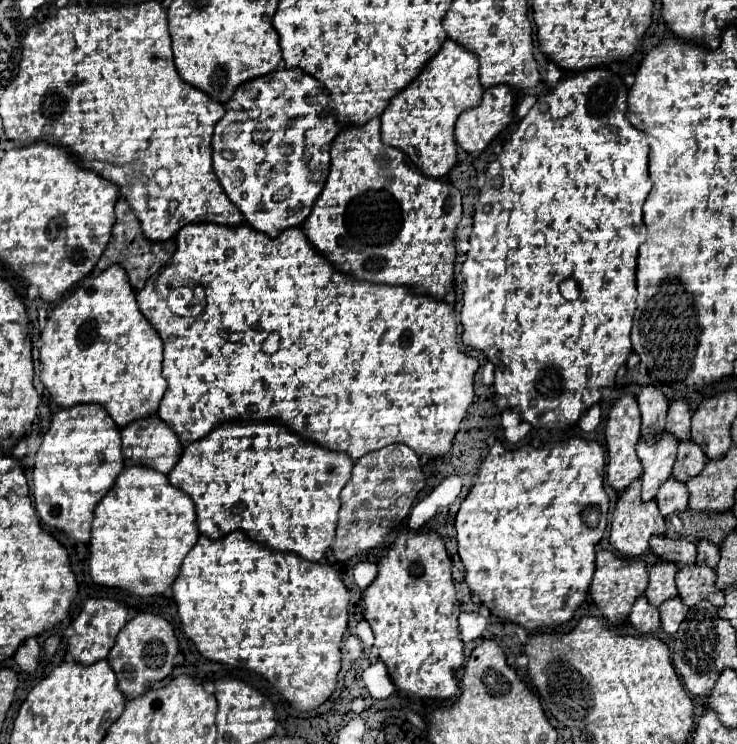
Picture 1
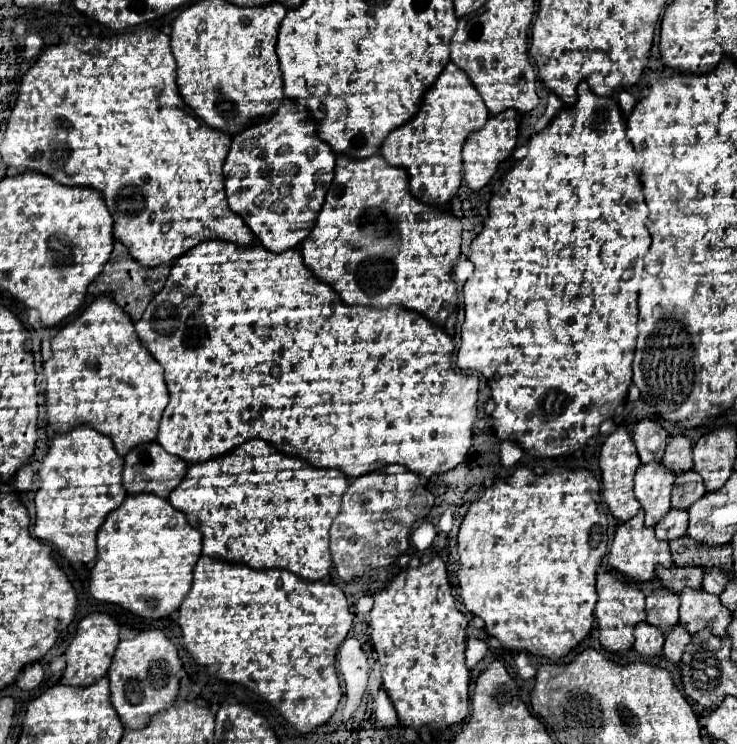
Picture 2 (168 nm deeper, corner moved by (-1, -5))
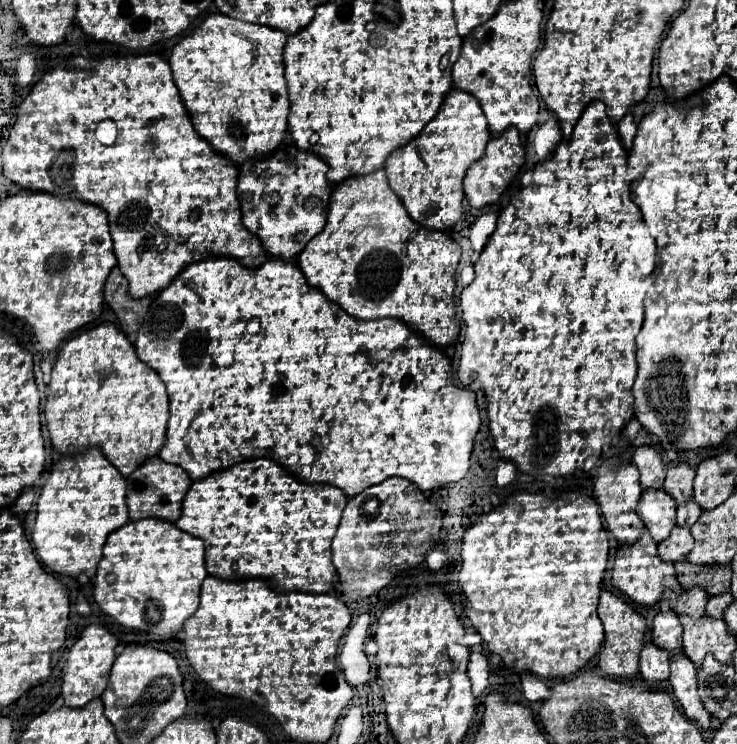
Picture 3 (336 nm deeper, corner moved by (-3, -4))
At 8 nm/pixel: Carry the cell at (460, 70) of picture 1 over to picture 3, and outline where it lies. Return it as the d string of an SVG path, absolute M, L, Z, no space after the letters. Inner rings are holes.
M453 88L447 98L443 108L437 112L437 116L427 124L427 128L423 128L423 132L413 138L409 144L397 148L385 164L385 174L389 180L391 190L401 198L407 214L425 230L449 230L457 224L457 220L463 214L461 202L463 202L463 178L467 168L477 162L479 158L483 158L485 146L491 140L491 132L487 126L487 118L481 112L479 102L475 100L475 96L467 94L467 92L459 92L457 88Z

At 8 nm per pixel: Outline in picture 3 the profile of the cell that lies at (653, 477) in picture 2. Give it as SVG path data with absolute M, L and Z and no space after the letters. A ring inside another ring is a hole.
M645 490L637 512L657 544L667 540L675 526L675 500L665 490Z

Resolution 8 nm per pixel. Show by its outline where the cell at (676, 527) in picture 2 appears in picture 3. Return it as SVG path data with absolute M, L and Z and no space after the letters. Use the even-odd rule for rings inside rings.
M675 526L671 536L659 544L659 550L657 550L657 556L663 560L663 562L681 562L687 558L687 554L691 552L693 548L693 538L691 538L691 532L689 528L679 528Z

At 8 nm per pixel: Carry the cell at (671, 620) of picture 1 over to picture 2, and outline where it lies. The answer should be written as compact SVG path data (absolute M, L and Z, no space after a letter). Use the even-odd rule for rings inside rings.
M673 625L667 633L665 633L665 647L663 653L667 655L667 659L671 663L679 663L681 661L681 653L685 649L685 645L689 643L689 631L685 629L685 625Z

